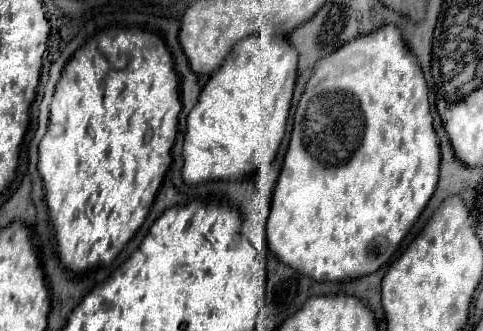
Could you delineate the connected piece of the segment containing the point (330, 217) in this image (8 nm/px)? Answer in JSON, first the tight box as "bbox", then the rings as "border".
{"bbox":[268,26,440,280],"border":[[[384,26],[372,34],[354,38],[350,40],[350,44],[344,44],[342,48],[338,48],[338,52],[332,52],[330,56],[326,56],[326,60],[320,60],[318,68],[314,68],[314,74],[304,88],[304,94],[296,110],[296,118],[294,118],[294,134],[290,136],[290,146],[288,146],[284,166],[282,166],[282,172],[274,190],[274,198],[272,198],[272,210],[268,218],[268,246],[280,258],[280,262],[284,262],[286,266],[314,280],[348,280],[348,278],[374,274],[382,264],[390,260],[390,256],[396,252],[398,244],[402,242],[402,238],[408,234],[408,230],[414,226],[424,206],[432,198],[438,184],[438,164],[440,164],[440,148],[438,148],[438,138],[432,126],[424,72],[418,66],[416,56],[402,42],[400,30],[396,26]]]}

